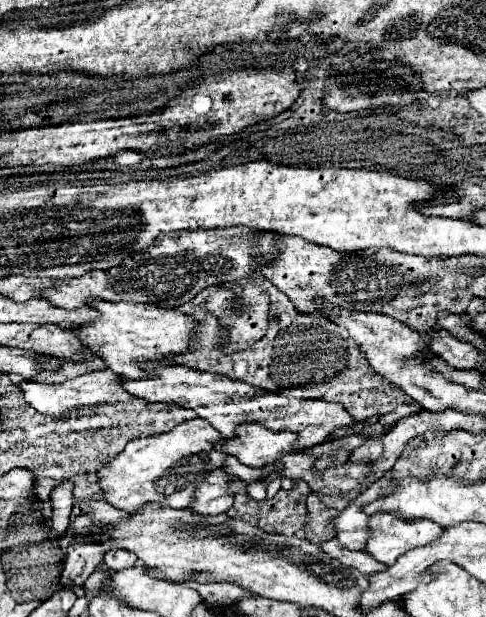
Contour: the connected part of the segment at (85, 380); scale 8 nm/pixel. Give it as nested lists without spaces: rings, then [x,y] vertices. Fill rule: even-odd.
[[[97,370],[97,372],[87,372],[81,374],[77,378],[65,380],[61,384],[39,384],[39,382],[21,382],[21,390],[23,396],[27,400],[27,404],[31,404],[37,412],[51,416],[51,418],[59,418],[71,410],[77,408],[95,408],[101,404],[127,404],[137,400],[135,396],[131,396],[125,388],[123,388],[123,378],[119,378],[113,370]]]

